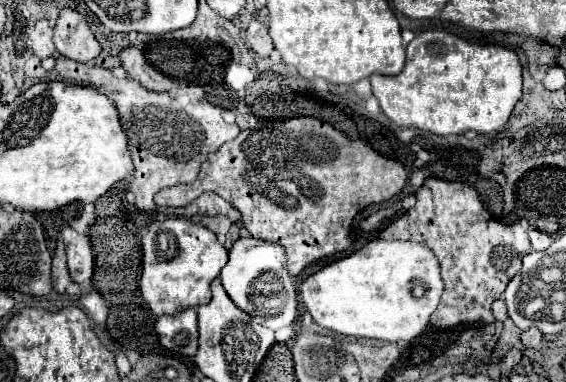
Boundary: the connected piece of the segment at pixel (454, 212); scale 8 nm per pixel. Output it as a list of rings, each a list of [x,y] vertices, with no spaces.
[[[427,178],[415,192],[415,198],[415,206],[381,230],[379,238],[425,244],[439,260],[445,294],[429,324],[439,330],[453,328],[457,324],[493,324],[493,300],[505,292],[507,282],[521,270],[521,258],[531,252],[527,238],[529,224],[525,220],[511,226],[497,222],[481,202],[477,190],[463,182]]]

